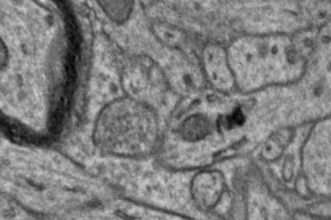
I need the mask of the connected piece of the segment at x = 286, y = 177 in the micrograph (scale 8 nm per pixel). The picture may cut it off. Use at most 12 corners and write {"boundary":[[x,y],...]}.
{"boundary":[[315,122],[293,134],[281,156],[268,162],[273,176],[294,190],[302,148]]}

